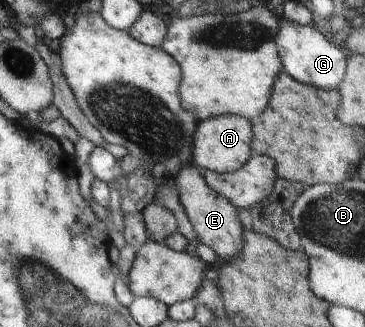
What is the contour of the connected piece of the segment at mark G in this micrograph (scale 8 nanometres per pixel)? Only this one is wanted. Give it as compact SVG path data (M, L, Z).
M280 17L274 43L282 62L283 71L296 81L325 90L338 89L345 74L347 57L344 56L342 47L331 43L328 37L313 25L302 26Z

